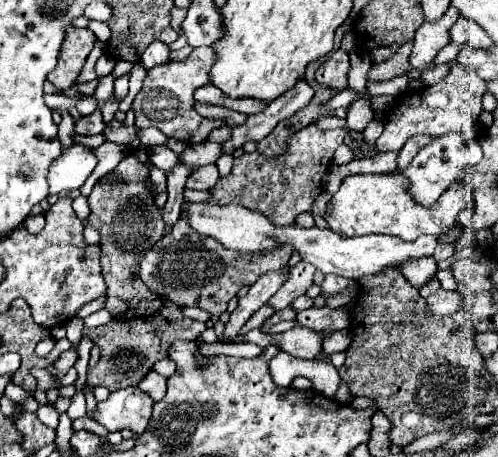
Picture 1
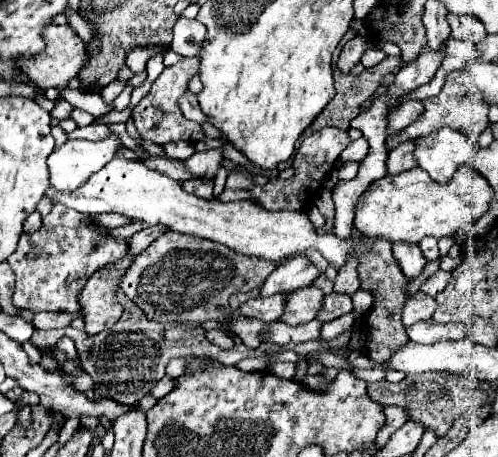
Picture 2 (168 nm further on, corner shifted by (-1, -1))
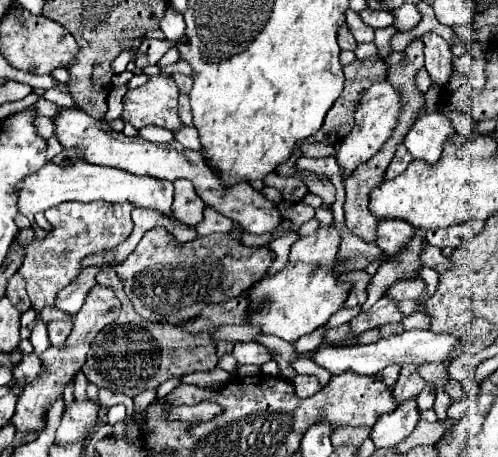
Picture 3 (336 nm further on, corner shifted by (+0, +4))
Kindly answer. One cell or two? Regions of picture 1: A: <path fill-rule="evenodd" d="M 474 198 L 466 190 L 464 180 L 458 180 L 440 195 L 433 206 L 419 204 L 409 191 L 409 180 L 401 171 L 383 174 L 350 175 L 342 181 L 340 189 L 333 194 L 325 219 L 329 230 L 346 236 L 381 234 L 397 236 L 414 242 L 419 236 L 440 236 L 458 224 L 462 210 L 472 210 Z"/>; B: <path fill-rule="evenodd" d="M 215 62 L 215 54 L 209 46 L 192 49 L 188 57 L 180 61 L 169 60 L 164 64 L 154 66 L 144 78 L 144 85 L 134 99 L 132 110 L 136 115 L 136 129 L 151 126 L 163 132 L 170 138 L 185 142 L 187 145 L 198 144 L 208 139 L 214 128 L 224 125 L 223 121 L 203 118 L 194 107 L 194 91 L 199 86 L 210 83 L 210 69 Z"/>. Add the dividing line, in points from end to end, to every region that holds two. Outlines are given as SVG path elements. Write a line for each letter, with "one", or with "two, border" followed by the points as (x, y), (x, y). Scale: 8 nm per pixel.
A: one
B: one

